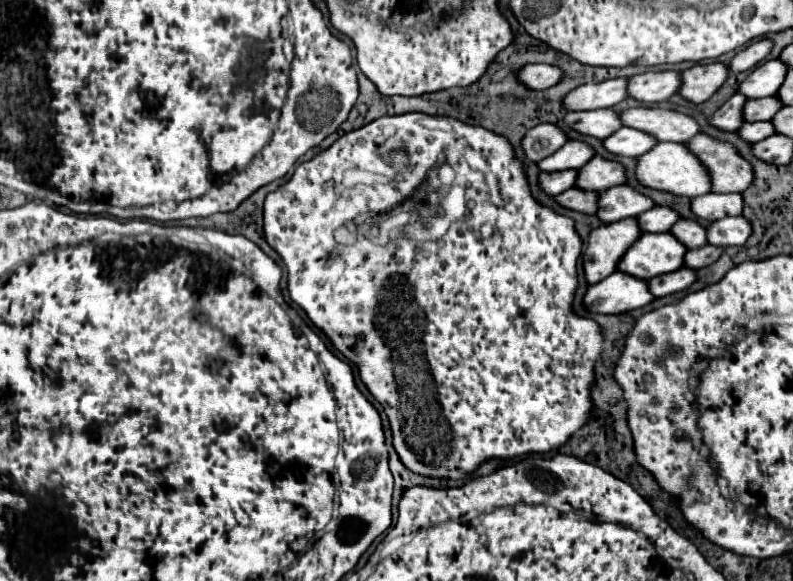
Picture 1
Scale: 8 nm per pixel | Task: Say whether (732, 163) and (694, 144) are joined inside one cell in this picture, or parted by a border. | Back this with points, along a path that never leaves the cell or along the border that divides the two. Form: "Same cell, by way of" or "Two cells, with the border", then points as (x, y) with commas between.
Same cell, by way of (722, 149)

